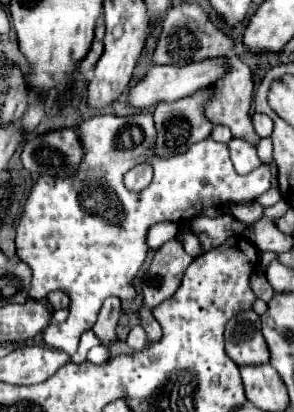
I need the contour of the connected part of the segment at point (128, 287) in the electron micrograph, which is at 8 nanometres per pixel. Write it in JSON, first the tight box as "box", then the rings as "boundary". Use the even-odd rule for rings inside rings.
{"box":[16,110,270,356],"boundary":[[[142,110],[140,114],[134,114],[134,116],[112,116],[112,114],[94,116],[80,126],[80,140],[84,140],[84,148],[88,148],[88,156],[84,158],[80,172],[76,172],[76,176],[72,178],[42,176],[36,188],[32,188],[26,200],[24,216],[16,228],[18,256],[32,268],[32,274],[34,274],[30,298],[42,300],[52,290],[64,290],[70,294],[72,304],[70,304],[68,320],[56,326],[48,326],[42,334],[42,342],[48,348],[66,352],[70,356],[78,348],[80,334],[94,326],[100,306],[108,296],[118,296],[124,302],[136,300],[134,280],[146,260],[146,254],[148,254],[146,236],[154,224],[184,222],[188,216],[194,216],[206,206],[250,202],[250,200],[256,200],[260,194],[268,192],[270,188],[270,168],[266,164],[262,164],[260,168],[256,168],[254,172],[246,176],[240,176],[236,174],[232,166],[232,160],[228,156],[228,146],[218,144],[212,138],[196,142],[188,152],[172,156],[172,158],[156,156],[152,152],[156,144],[156,130],[152,122],[152,112],[148,110]],[[140,162],[152,164],[154,178],[146,190],[130,192],[124,188],[122,176]]]}

